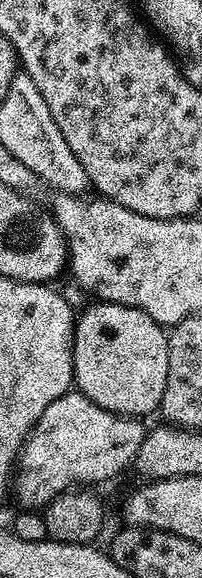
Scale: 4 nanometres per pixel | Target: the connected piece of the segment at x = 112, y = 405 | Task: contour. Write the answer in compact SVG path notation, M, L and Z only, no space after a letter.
M99 300L91 303L84 311L79 311L74 322L72 340L72 377L74 386L98 408L106 408L115 414L127 414L129 418L140 418L144 414L155 415L160 408L162 392L166 392L166 372L168 371L168 335L146 312L113 302Z

